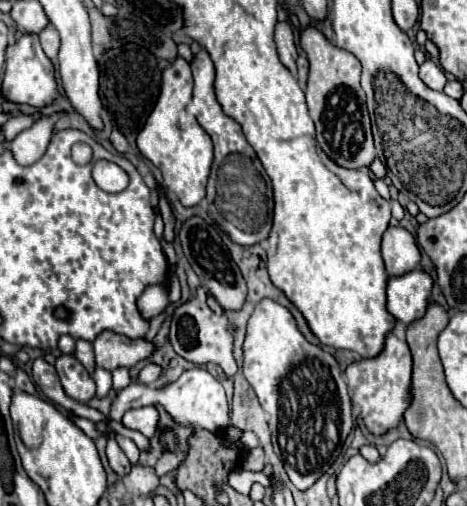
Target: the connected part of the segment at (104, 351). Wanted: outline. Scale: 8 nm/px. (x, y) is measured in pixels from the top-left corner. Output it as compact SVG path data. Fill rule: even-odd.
M103 331L95 343L95 361L97 367L117 369L117 367L133 367L137 361L149 357L153 353L153 343L145 339L129 339L125 335L117 335L111 331Z

